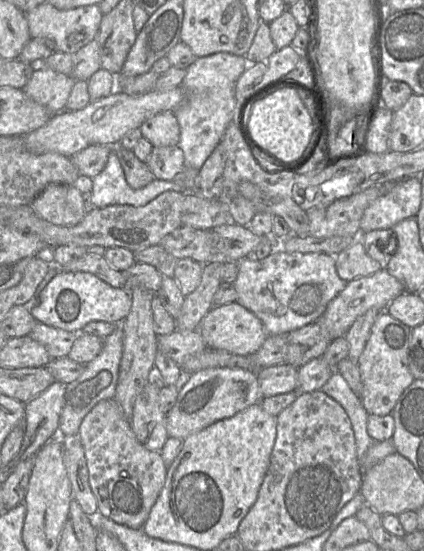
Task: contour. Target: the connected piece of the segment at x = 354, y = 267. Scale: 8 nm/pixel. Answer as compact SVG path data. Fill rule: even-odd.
M360 239L335 255L335 265L338 276L346 282L370 276L381 269L381 265L366 253Z

